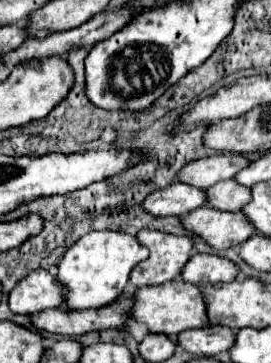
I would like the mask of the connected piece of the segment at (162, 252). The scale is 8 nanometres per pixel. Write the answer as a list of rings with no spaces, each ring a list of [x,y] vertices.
[[[143,228],[137,234],[137,240],[143,246],[147,246],[151,254],[147,260],[139,262],[131,272],[129,282],[135,288],[155,286],[179,278],[195,246],[191,236],[175,236],[169,232],[155,232],[149,228]]]

